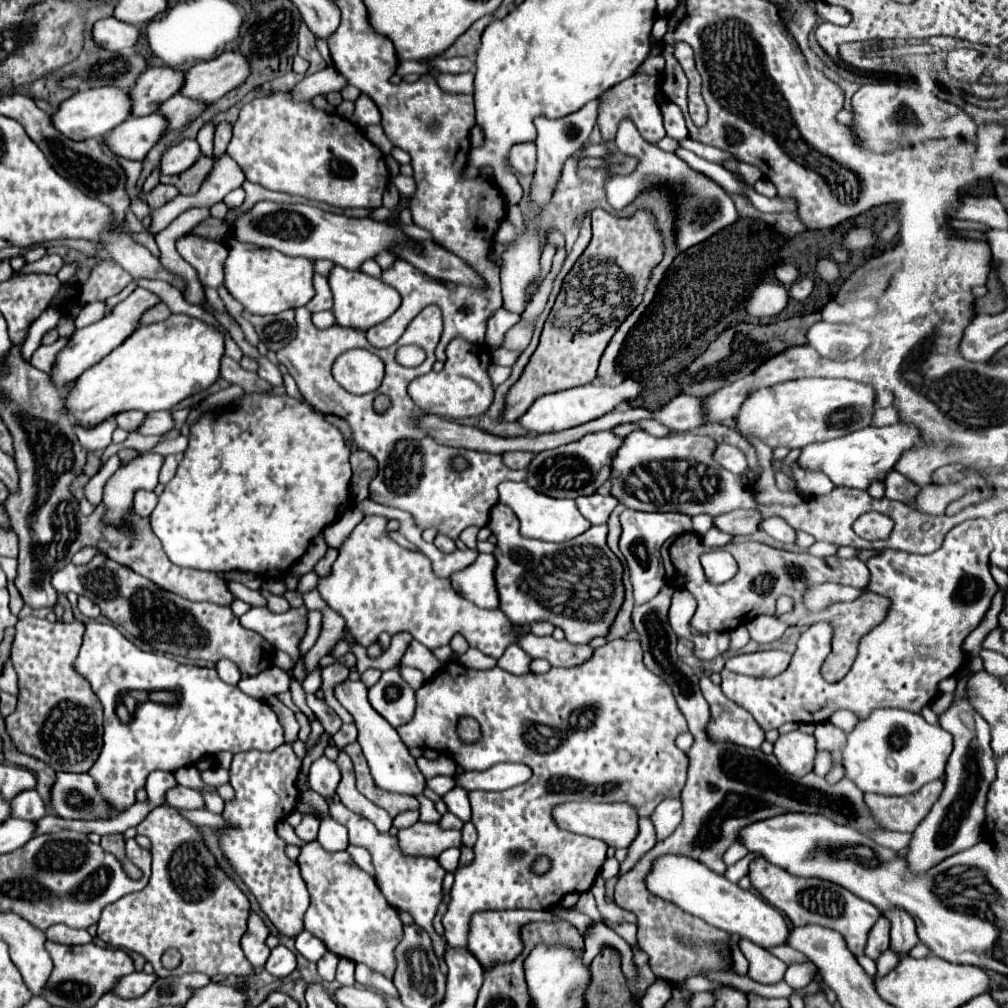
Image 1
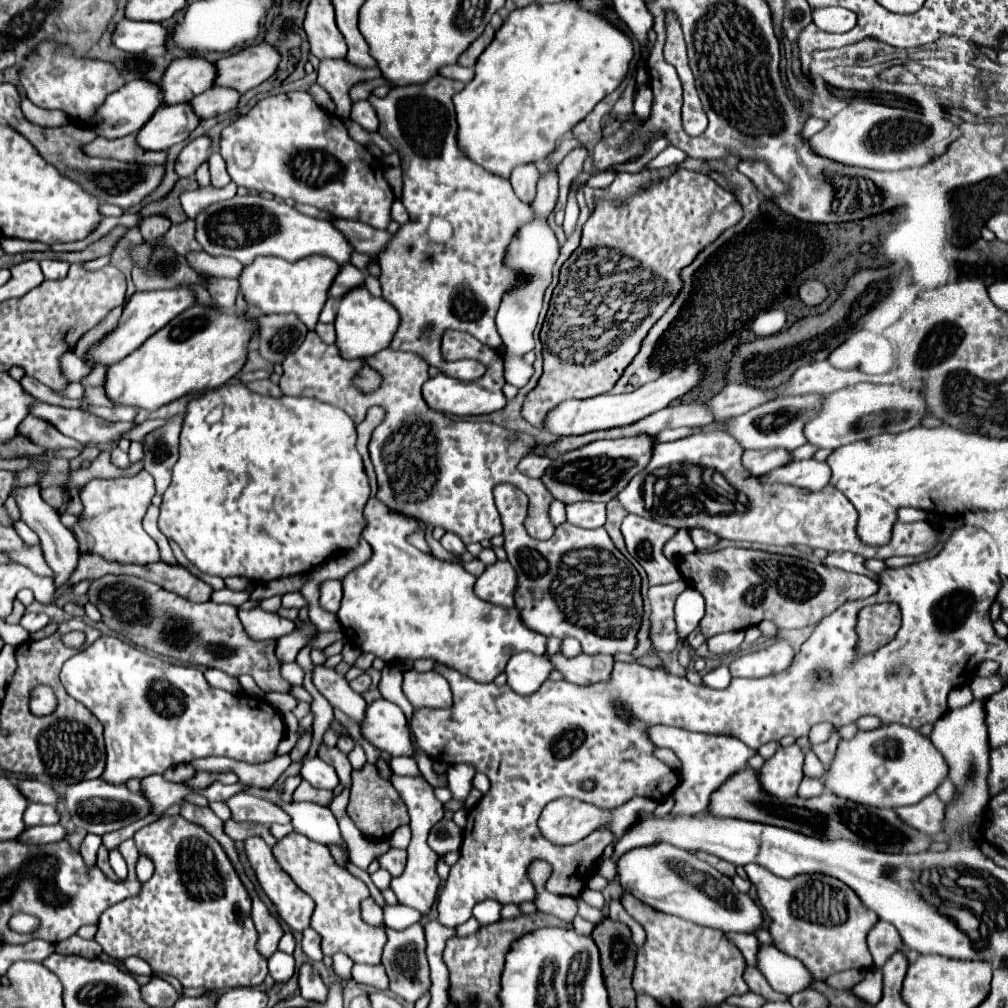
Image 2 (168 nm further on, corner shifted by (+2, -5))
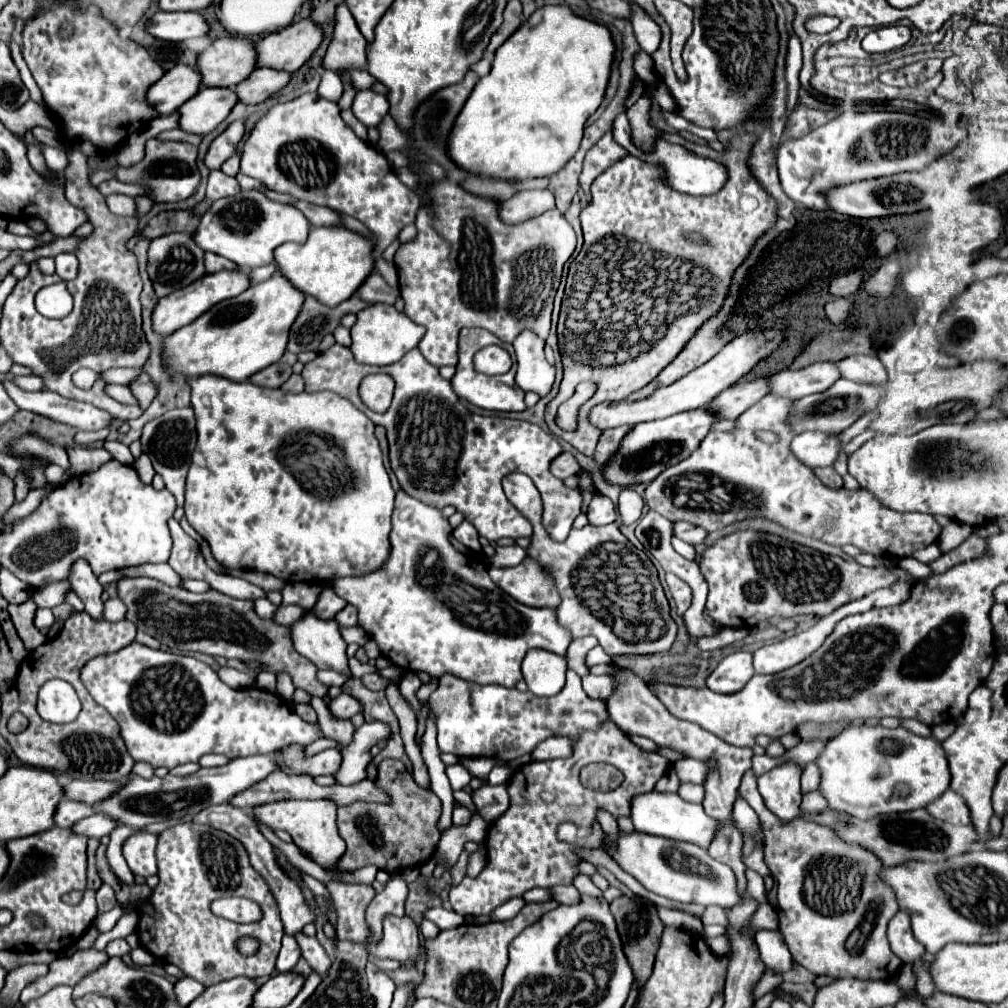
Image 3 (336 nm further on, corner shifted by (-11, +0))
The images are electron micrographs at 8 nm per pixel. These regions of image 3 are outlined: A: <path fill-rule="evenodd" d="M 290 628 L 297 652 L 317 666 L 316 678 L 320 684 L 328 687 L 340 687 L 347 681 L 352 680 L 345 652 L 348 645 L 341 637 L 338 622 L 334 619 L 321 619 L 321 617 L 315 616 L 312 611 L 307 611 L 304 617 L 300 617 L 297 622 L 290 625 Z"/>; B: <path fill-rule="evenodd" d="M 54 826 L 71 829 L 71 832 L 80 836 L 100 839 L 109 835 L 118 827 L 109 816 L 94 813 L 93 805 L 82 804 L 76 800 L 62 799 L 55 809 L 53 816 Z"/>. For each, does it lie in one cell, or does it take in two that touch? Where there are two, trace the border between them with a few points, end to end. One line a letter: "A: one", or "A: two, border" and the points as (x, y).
A: two, border (318, 670), (329, 669), (337, 671), (348, 680)
B: two, border (94, 813), (77, 820), (71, 826), (71, 829)

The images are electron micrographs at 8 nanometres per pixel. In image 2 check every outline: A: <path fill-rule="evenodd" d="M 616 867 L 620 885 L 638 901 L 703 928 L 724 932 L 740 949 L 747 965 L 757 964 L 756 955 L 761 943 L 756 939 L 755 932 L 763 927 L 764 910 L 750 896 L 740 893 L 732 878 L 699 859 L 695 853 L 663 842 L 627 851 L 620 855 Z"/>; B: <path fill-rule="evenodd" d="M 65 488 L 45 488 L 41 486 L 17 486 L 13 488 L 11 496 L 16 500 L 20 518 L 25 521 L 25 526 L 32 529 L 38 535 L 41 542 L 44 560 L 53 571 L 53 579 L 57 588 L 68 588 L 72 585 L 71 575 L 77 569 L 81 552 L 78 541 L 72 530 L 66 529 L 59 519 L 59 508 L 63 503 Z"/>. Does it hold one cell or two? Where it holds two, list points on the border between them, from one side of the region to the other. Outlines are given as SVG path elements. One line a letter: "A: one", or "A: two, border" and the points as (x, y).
A: two, border (725, 934), (729, 931), (751, 932), (754, 934)
B: two, border (41, 489), (40, 496), (42, 499), (57, 510)

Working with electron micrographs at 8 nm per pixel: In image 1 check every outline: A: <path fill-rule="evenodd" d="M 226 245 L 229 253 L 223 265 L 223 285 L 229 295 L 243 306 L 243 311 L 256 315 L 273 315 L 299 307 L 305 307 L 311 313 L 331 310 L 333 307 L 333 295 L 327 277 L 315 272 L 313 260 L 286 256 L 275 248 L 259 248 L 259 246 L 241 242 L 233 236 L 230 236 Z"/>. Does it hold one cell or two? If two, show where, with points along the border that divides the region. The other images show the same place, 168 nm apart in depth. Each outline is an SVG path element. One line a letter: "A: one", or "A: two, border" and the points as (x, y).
A: two, border (314, 271), (311, 280), (314, 293), (305, 306)

